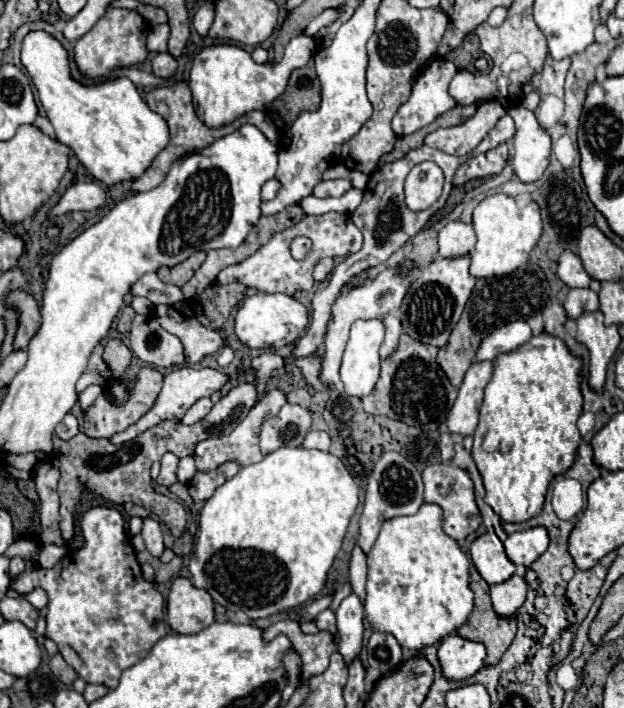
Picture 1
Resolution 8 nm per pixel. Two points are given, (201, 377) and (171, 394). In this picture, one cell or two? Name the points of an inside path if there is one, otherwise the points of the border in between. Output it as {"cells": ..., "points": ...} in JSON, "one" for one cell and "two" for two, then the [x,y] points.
{"cells":"one","points":[[185,387]]}

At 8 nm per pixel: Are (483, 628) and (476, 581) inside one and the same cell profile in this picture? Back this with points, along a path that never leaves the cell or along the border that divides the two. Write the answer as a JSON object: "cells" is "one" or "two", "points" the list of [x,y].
{"cells":"one","points":[[482,605]]}

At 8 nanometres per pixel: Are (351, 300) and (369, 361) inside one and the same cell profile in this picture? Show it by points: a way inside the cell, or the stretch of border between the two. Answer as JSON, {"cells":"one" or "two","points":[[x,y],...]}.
{"cells":"two","points":[[340,384],[342,357],[347,347],[353,324],[360,319],[372,320],[373,318],[383,317]]}

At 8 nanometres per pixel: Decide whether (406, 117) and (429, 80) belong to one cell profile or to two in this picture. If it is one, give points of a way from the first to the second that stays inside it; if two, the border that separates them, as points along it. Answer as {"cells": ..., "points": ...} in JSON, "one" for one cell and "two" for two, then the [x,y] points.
{"cells":"one","points":[[405,116],[429,89]]}

